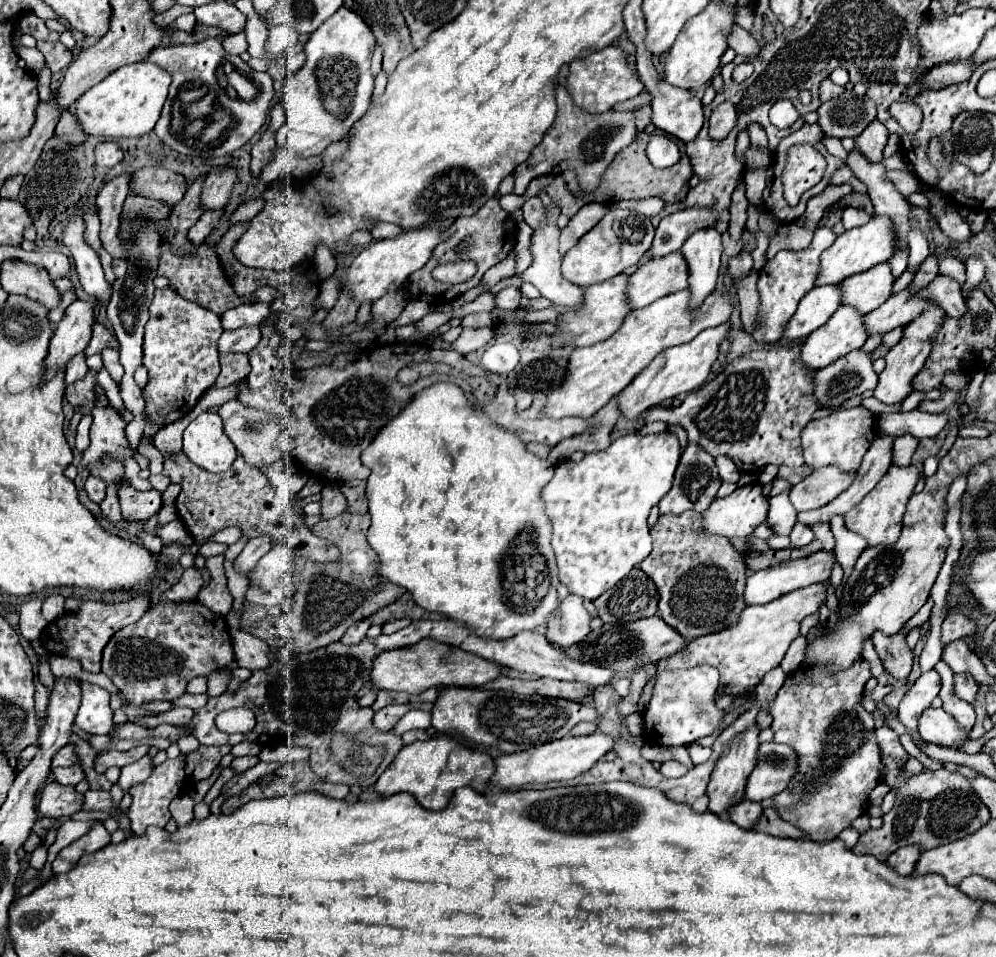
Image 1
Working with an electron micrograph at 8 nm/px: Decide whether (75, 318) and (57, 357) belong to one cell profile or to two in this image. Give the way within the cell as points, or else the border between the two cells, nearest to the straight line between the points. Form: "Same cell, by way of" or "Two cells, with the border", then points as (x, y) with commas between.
Same cell, by way of (62, 337)

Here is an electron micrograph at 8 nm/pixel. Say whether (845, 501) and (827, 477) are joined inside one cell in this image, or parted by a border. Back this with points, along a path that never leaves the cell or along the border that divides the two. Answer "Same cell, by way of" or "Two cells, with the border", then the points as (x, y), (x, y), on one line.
Two cells, with the border (797, 513), (814, 511), (835, 500), (854, 483), (857, 471)

